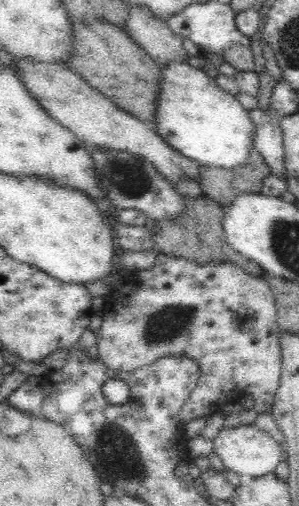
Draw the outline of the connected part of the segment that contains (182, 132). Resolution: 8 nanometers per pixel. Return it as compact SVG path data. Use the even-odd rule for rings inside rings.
M188 62L161 66L154 128L178 153L202 166L232 169L243 166L253 148L254 122L235 95L218 87L214 77Z

